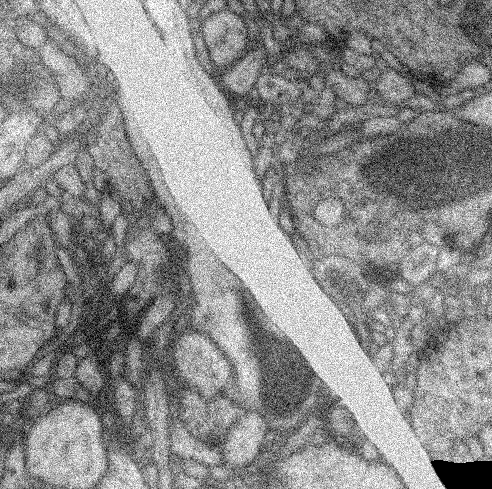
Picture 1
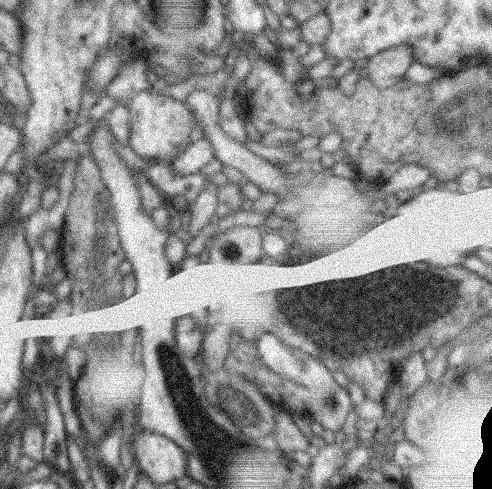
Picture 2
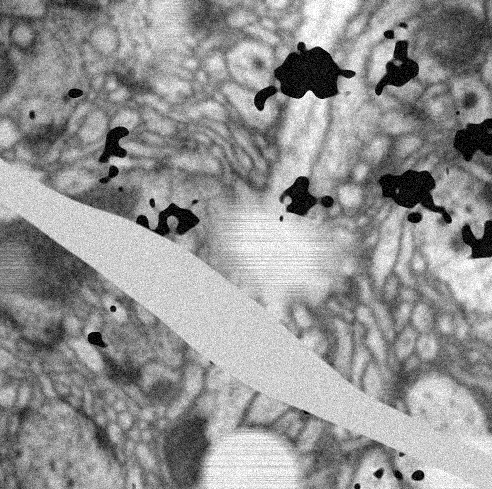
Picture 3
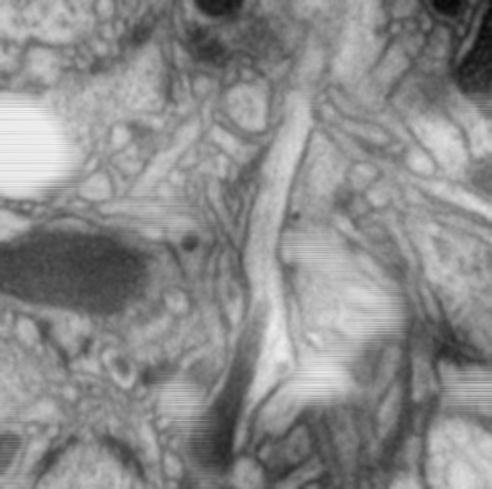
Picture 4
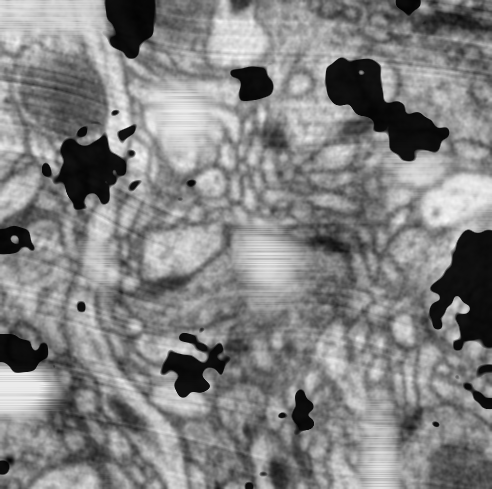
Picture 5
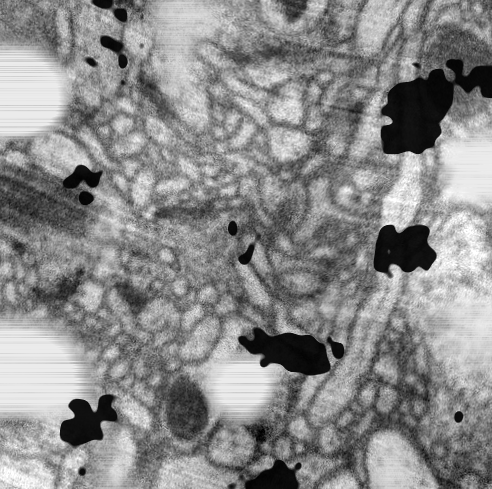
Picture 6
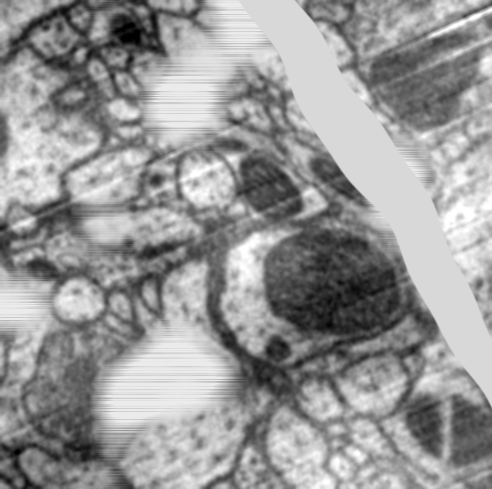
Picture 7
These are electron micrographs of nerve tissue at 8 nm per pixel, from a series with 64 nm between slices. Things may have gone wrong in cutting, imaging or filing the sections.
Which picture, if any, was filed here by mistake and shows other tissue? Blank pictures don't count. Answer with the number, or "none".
7

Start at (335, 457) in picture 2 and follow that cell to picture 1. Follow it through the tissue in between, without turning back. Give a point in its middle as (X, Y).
(403, 348)

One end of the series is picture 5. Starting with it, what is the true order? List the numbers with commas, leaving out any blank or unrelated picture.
5, 6, 3, 1, 4, 2

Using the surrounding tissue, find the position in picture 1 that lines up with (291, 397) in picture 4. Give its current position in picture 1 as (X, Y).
(197, 358)

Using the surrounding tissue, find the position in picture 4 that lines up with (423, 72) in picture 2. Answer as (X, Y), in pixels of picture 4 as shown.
(17, 80)

